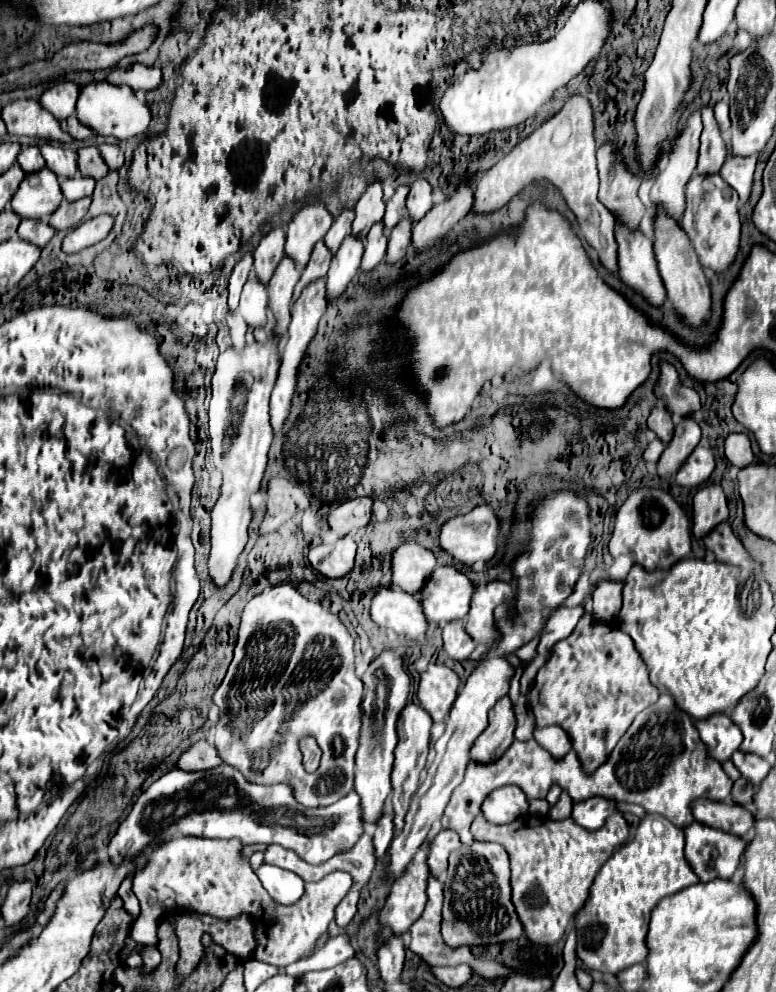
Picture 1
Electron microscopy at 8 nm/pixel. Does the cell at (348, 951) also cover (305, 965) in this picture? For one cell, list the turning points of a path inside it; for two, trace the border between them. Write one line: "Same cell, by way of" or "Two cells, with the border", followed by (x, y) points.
Same cell, by way of (344, 955)

